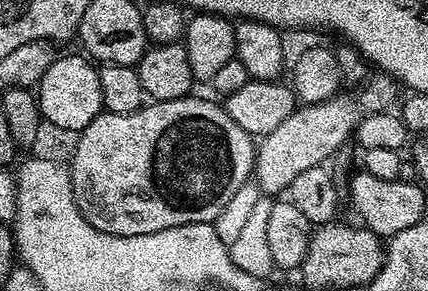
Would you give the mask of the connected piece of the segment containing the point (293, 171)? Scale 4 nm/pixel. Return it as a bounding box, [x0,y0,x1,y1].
[253,75,397,195]

